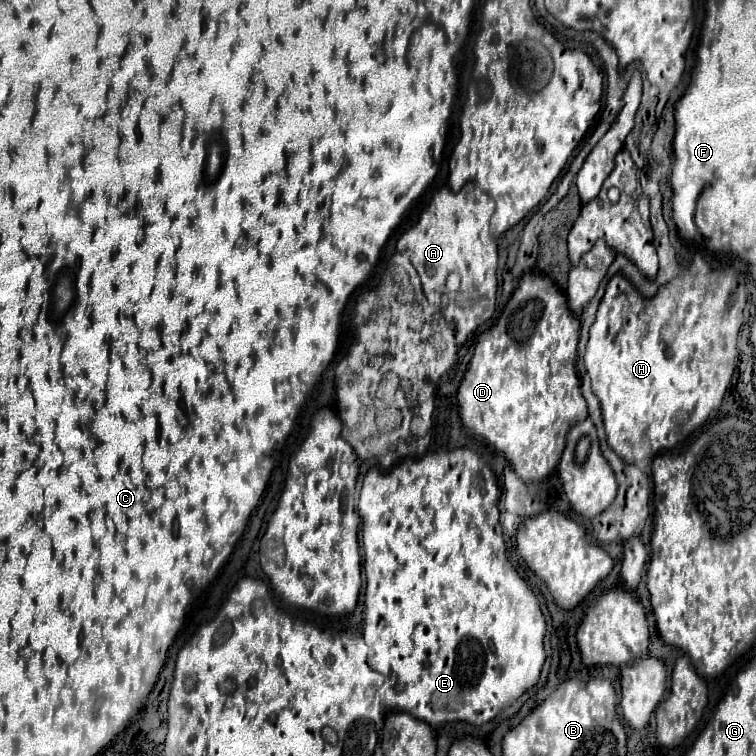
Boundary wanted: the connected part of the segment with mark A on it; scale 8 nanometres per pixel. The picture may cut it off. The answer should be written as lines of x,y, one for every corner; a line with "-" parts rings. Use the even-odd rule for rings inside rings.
471,182
457,194
443,188
433,196
417,226
403,232
397,240
397,252
411,252
413,256
413,266
419,272
427,300
441,312
445,322
455,326
457,344
463,344
467,336
495,312
497,242
489,232
493,212
493,198
-
453,274
459,274
455,286
449,284

